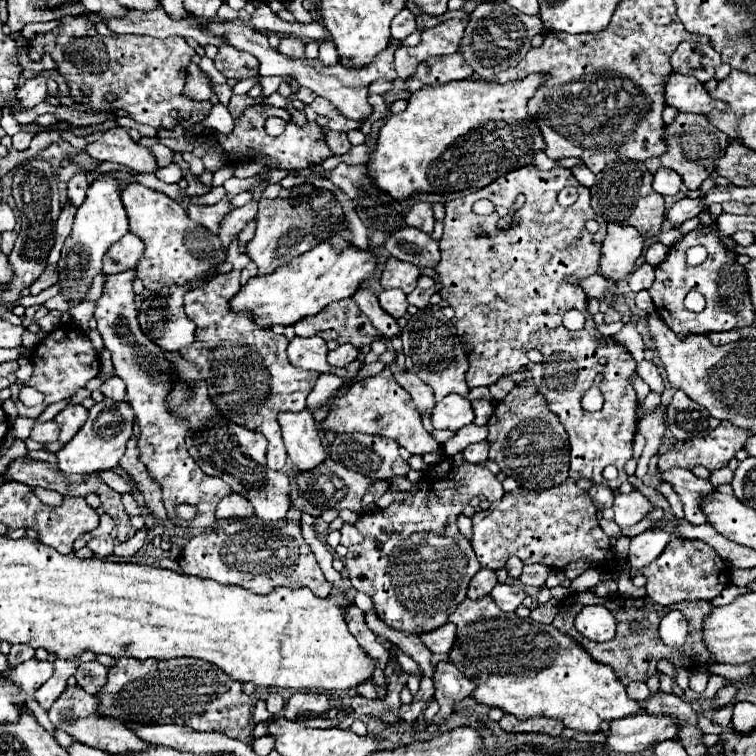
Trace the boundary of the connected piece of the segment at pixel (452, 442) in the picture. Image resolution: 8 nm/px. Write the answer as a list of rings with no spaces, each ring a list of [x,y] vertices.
[[[475,423],[459,429],[447,443],[445,449],[449,455],[455,455],[457,451],[463,451],[465,447],[469,447],[471,443],[479,443],[487,437],[487,427],[477,427]]]

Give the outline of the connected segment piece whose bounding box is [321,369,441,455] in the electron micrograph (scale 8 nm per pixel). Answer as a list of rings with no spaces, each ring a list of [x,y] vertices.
[[[383,369],[373,377],[357,379],[343,397],[337,397],[327,419],[321,423],[321,431],[323,433],[331,431],[333,435],[341,435],[341,433],[381,435],[397,441],[411,455],[425,455],[441,449],[441,445],[431,437],[431,433],[425,431],[421,423],[421,415],[417,413],[411,395],[395,381],[389,369]]]

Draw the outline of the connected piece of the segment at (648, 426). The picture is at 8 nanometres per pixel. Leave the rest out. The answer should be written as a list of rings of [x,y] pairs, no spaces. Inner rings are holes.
[[[657,405],[655,409],[647,411],[645,417],[639,421],[639,433],[645,435],[647,443],[645,443],[645,449],[639,457],[639,465],[637,465],[637,471],[635,475],[637,477],[643,477],[647,473],[647,465],[649,465],[649,459],[659,451],[659,445],[661,445],[661,437],[665,433],[665,423],[663,423],[663,413],[665,413],[665,407],[667,405]]]

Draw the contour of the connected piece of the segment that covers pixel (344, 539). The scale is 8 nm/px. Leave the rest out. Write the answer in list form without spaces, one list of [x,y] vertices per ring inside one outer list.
[[[343,525],[341,529],[341,545],[349,547],[349,545],[355,545],[355,543],[361,543],[363,541],[363,535],[355,529],[355,525]]]

